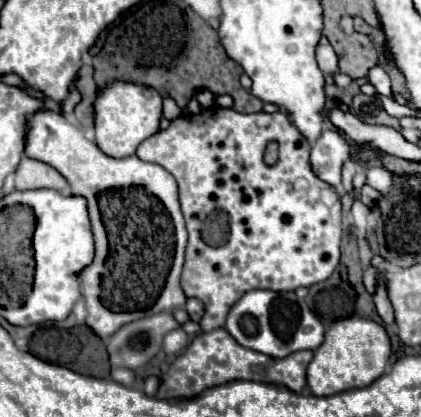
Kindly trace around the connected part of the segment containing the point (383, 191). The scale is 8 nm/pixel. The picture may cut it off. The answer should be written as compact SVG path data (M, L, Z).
M382 165L370 167L366 175L368 175L368 185L372 189L376 189L380 195L388 195L388 193L392 193L396 189L394 187L394 175L388 169L384 169Z

